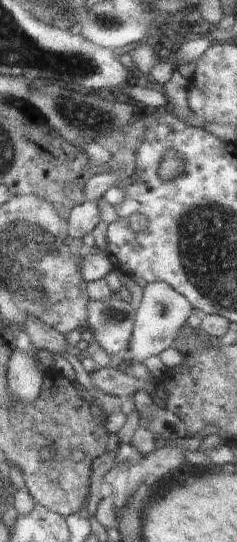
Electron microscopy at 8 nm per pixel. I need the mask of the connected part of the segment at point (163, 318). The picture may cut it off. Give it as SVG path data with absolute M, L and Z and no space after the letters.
M162 281L148 283L142 289L141 303L134 312L134 326L129 352L126 354L129 365L142 363L151 356L158 356L165 349L173 347L187 319L192 314L191 304L185 296L176 292L169 284Z

